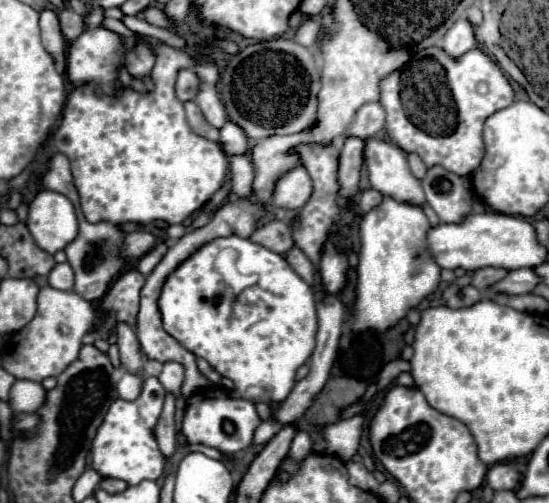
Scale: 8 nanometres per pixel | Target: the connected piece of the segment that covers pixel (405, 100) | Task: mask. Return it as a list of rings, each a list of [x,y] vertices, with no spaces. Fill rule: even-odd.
[[[440,48],[420,50],[408,64],[380,82],[380,92],[390,140],[404,152],[416,152],[428,168],[442,164],[460,176],[470,176],[482,162],[482,126],[486,118],[514,102],[510,82],[478,48],[460,58],[450,58]],[[446,84],[450,92],[446,92]],[[428,136],[436,140],[428,140]]]

